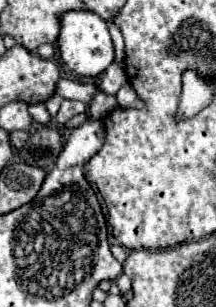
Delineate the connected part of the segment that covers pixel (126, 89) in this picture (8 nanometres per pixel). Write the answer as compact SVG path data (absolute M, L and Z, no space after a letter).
M128 83L118 91L116 101L118 101L118 105L120 105L120 107L134 107L134 105L142 105L142 101L138 101L138 97L136 97L134 89L132 89Z

